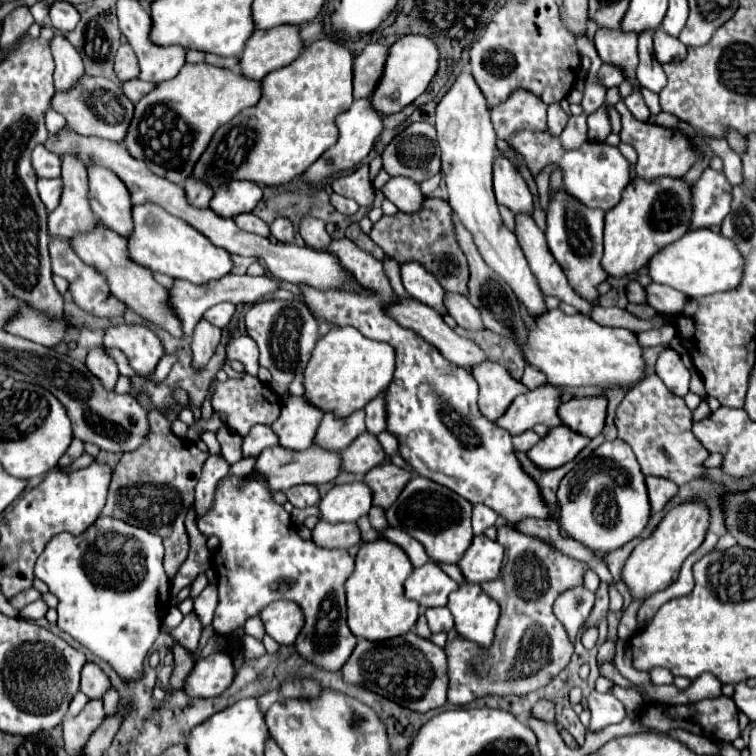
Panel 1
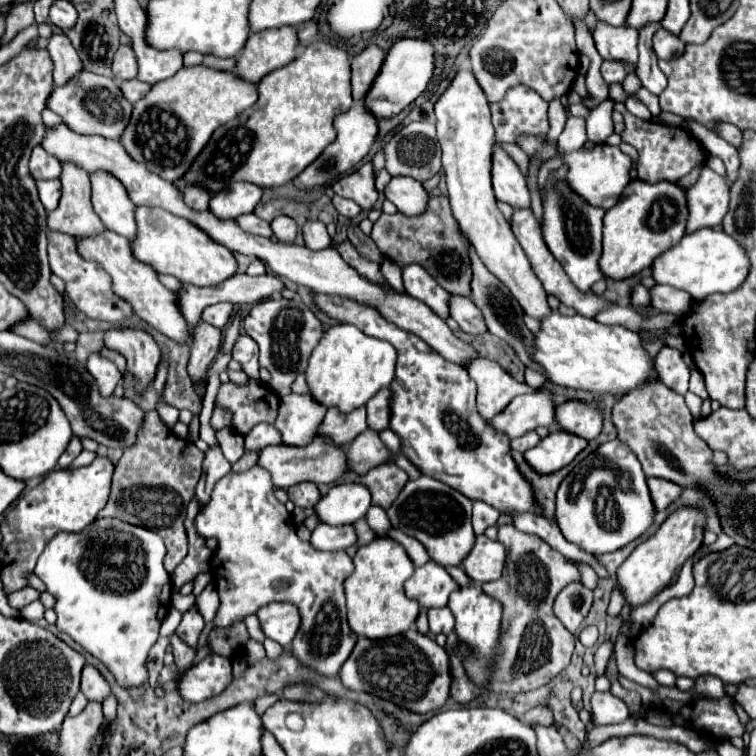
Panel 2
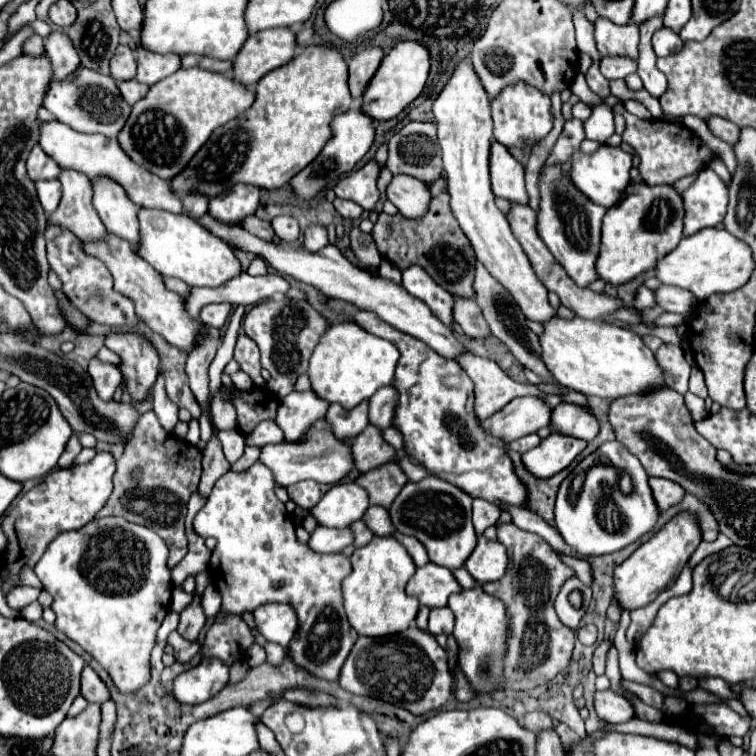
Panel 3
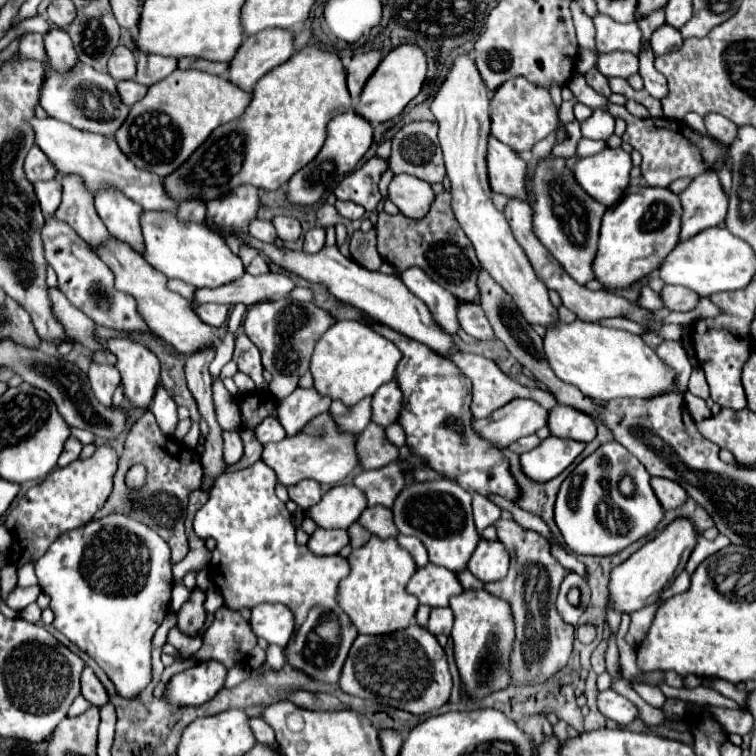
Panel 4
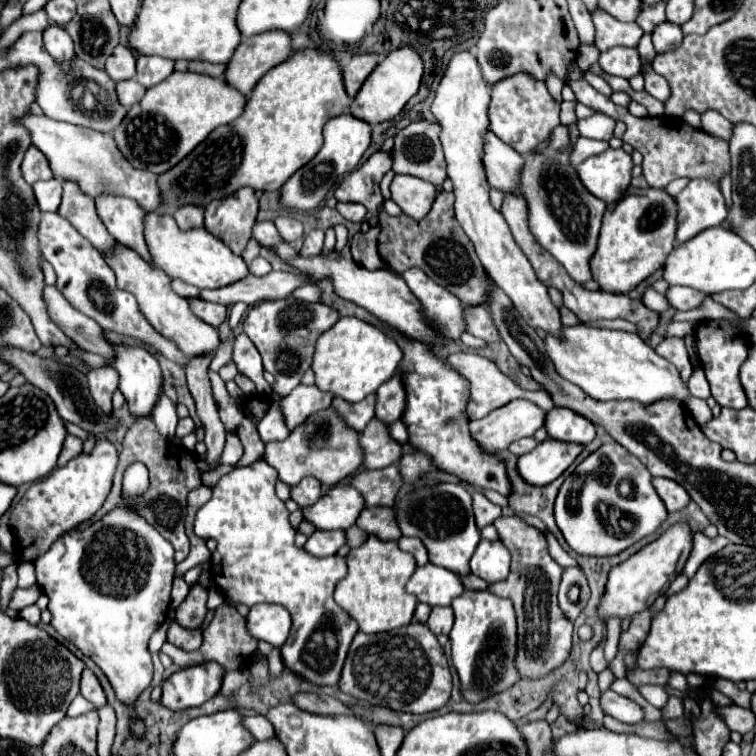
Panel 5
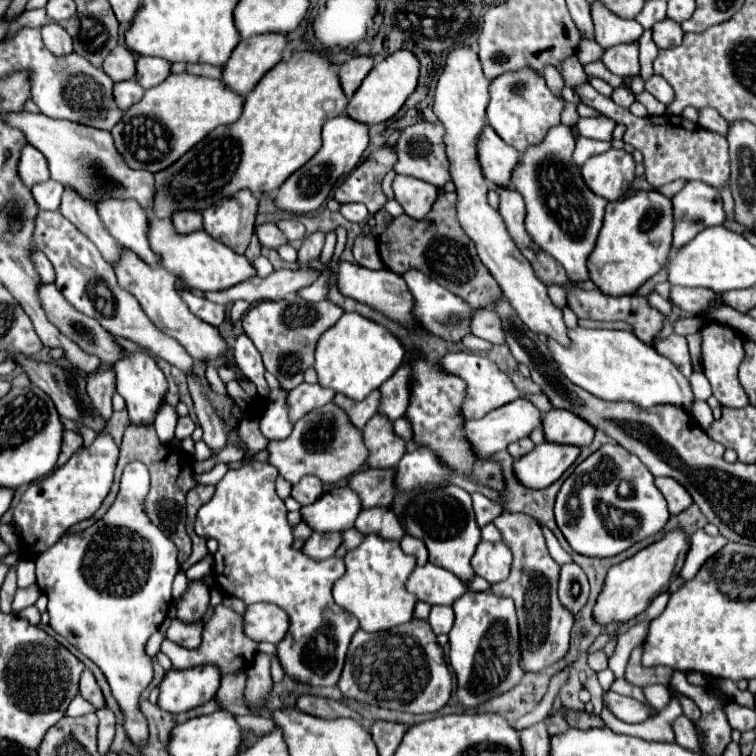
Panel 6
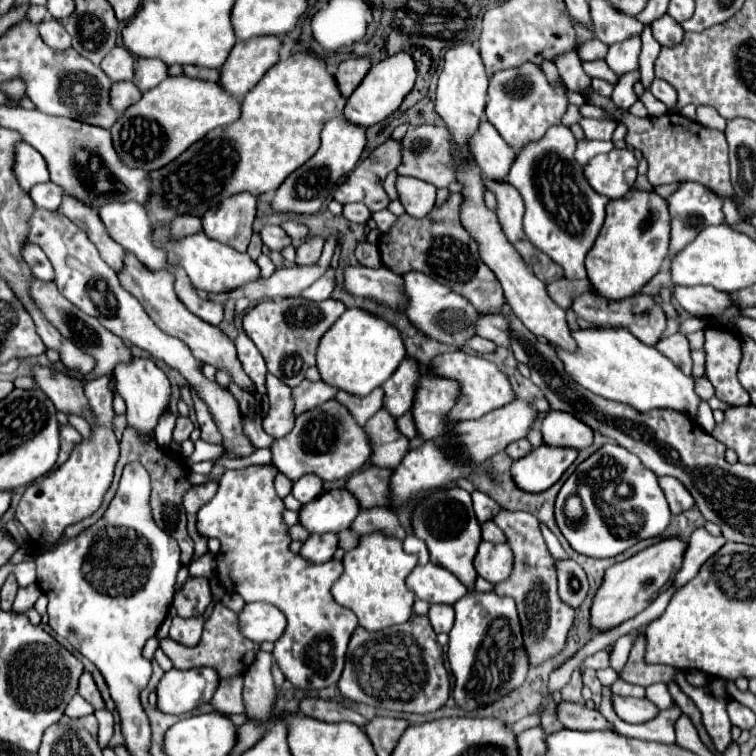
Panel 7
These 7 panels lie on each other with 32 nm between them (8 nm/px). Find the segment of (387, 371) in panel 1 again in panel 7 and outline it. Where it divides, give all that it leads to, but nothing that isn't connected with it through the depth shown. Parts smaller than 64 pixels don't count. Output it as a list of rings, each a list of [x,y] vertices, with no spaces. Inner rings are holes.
[[[348,308],[322,336],[316,358],[316,366],[328,384],[344,388],[350,394],[366,396],[396,372],[398,364],[406,358],[406,348],[394,324],[364,308]]]

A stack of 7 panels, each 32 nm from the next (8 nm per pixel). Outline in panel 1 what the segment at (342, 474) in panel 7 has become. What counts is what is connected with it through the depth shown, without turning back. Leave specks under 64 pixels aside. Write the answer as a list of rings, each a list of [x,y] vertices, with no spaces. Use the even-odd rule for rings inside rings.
[[[312,444],[306,450],[288,450],[282,446],[272,446],[266,448],[254,466],[258,472],[264,472],[264,476],[268,476],[268,486],[276,492],[276,490],[288,490],[296,484],[326,484],[332,482],[340,472],[342,472],[342,462],[340,462],[340,452],[332,452],[332,450],[322,450],[318,444]]]

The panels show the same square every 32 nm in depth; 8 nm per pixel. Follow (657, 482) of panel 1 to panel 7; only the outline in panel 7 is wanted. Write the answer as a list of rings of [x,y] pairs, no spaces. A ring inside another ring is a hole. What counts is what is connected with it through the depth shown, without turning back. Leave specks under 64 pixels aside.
[[[662,476],[662,478],[658,478],[658,484],[662,486],[662,490],[668,498],[672,514],[680,514],[694,506],[694,498],[690,496],[690,492],[684,488],[684,484],[680,480],[676,480],[672,476]]]

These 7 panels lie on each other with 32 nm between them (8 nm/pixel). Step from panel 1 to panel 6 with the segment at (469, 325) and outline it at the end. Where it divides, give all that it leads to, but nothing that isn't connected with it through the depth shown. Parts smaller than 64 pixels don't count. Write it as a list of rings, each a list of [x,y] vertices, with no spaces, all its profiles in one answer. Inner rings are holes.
[[[476,310],[472,316],[472,334],[478,338],[484,338],[492,344],[506,344],[504,328],[500,322],[500,316],[496,316],[494,310]]]

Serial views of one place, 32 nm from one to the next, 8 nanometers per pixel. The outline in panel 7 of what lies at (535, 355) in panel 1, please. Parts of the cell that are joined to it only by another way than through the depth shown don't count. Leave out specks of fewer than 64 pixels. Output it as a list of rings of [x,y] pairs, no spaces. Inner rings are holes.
[[[616,328],[576,330],[574,338],[578,342],[576,352],[564,352],[558,348],[556,352],[568,374],[590,392],[614,402],[628,404],[638,412],[662,408],[680,412],[688,418],[698,416],[698,406],[702,400],[694,390],[694,378],[680,372],[680,368],[676,368],[656,348],[638,342],[630,332]]]

